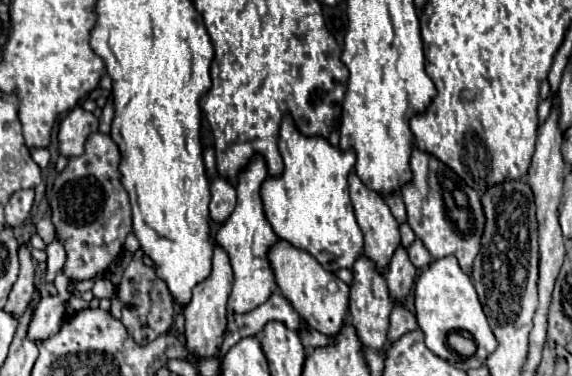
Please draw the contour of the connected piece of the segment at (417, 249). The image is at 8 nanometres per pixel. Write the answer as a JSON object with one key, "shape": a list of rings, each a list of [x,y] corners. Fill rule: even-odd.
{"shape":[[[415,239],[407,251],[409,251],[411,263],[413,263],[417,269],[423,269],[423,267],[427,267],[427,263],[433,261],[431,253],[425,249],[425,245],[423,245],[419,239]]]}

